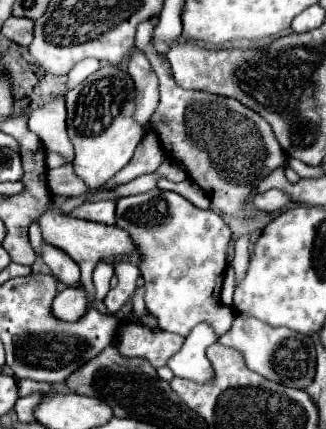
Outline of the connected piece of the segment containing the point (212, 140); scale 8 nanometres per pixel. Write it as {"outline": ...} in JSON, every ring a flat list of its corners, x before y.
{"outline":[[143,22,137,28,137,48,149,58,157,78,161,100,157,112,151,118,151,130,157,132,167,156,181,164,189,178,197,182,209,196,213,196,213,208,245,218,249,206,245,204,255,186,269,176,275,168,283,166,285,152,279,146,271,126,251,108,239,104,233,98,223,98,199,90,185,90,173,80,171,64,165,56,157,54,151,46,153,24]]}

